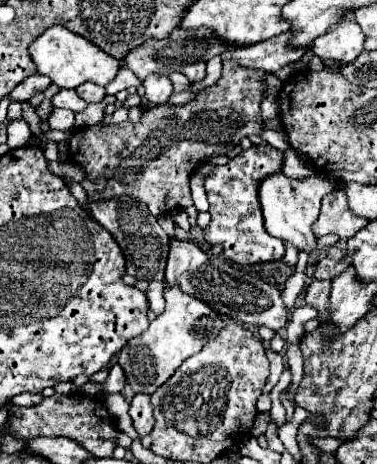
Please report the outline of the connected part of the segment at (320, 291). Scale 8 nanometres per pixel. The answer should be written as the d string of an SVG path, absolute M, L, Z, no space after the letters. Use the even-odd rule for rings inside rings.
M314 279L306 289L306 303L314 307L320 315L324 315L328 307L328 295L330 295L330 281Z

